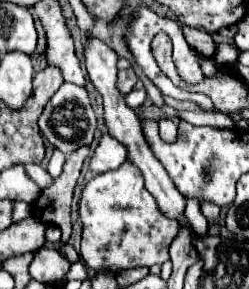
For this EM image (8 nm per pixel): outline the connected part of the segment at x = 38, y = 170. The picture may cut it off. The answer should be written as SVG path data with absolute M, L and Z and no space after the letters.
M26 165L24 167L26 169L26 175L40 187L40 189L44 189L44 187L48 187L48 183L52 183L54 179L46 173L46 169L42 169L40 165Z

